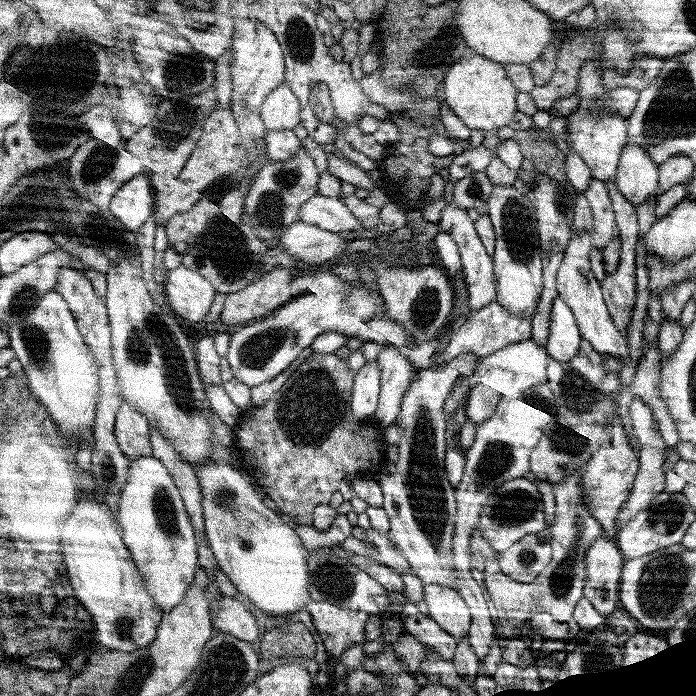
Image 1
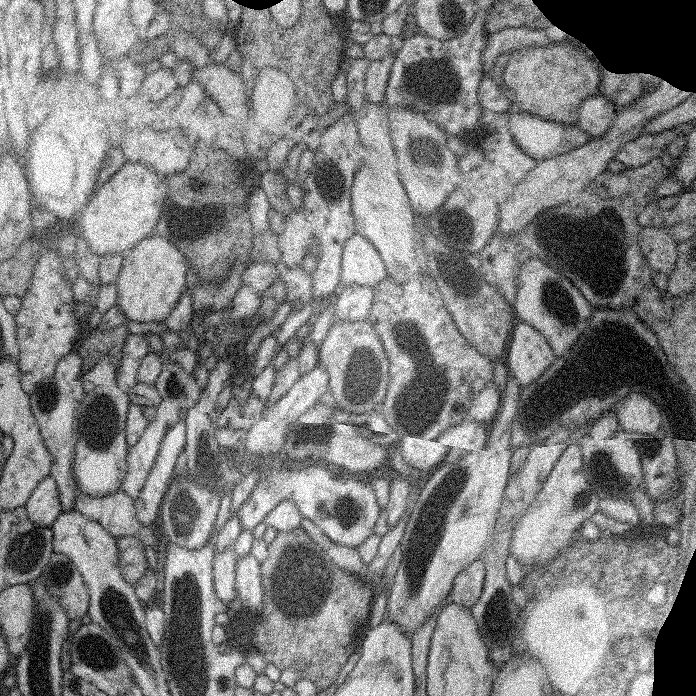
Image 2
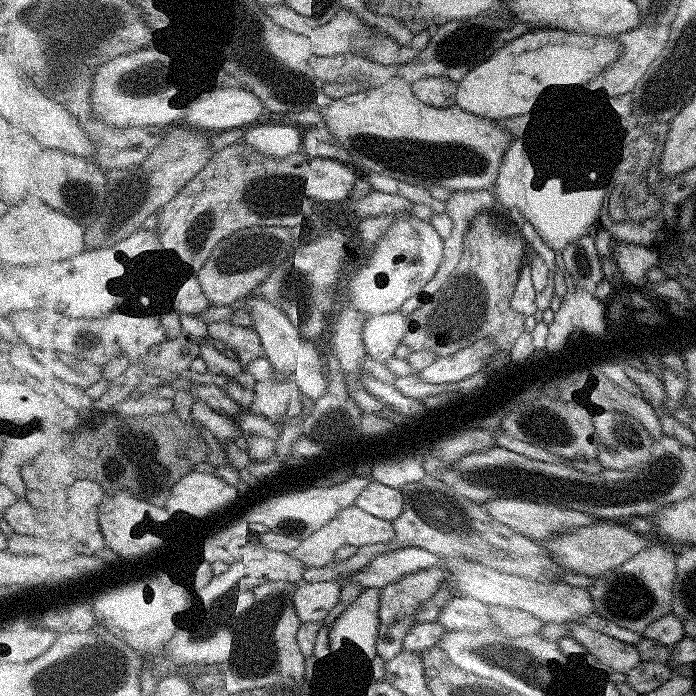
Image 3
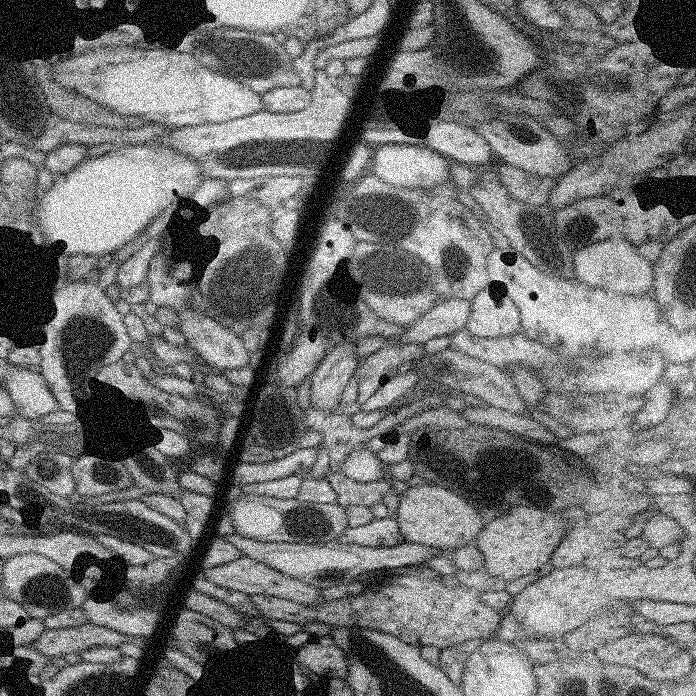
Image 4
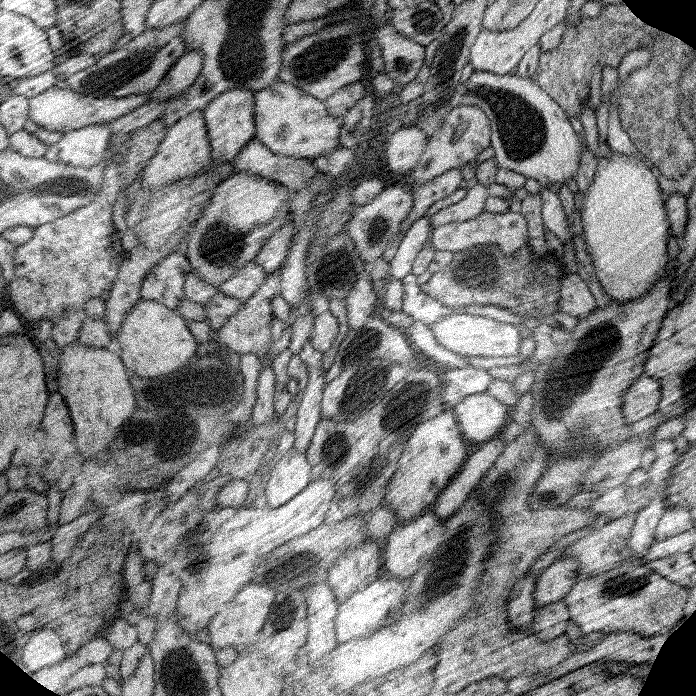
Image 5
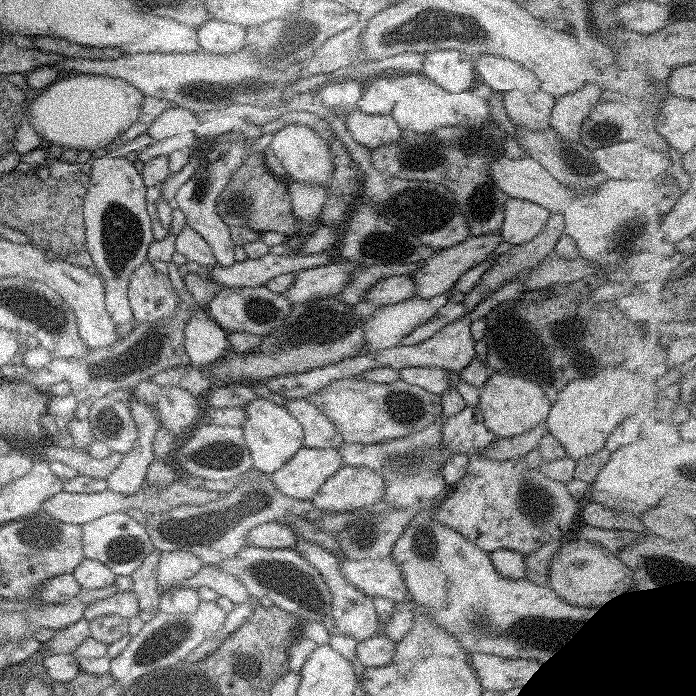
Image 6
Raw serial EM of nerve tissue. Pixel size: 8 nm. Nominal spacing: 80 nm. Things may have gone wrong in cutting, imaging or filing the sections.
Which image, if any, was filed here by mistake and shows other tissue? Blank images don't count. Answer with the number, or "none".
none

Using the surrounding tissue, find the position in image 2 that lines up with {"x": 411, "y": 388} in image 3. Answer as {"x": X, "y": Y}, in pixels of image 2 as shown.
{"x": 240, "y": 555}

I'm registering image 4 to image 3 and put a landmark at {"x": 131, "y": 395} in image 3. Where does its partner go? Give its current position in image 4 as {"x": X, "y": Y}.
{"x": 513, "y": 424}

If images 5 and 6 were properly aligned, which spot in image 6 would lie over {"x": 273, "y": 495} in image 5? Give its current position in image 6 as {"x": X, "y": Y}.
{"x": 547, "y": 222}

